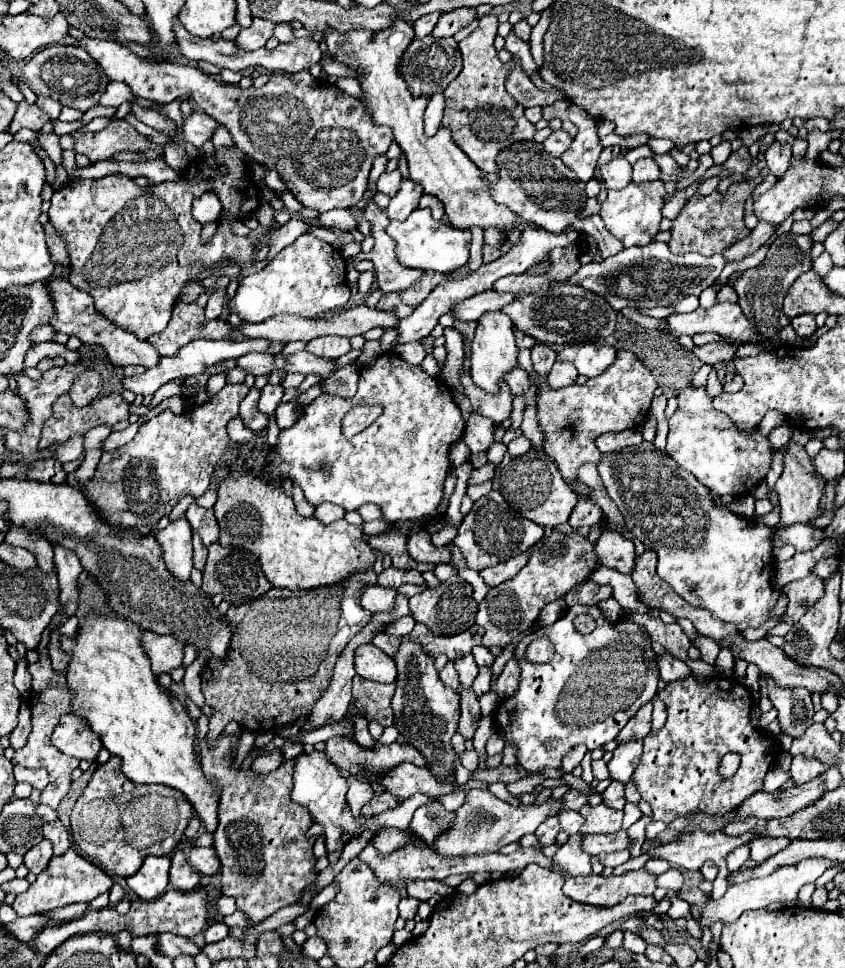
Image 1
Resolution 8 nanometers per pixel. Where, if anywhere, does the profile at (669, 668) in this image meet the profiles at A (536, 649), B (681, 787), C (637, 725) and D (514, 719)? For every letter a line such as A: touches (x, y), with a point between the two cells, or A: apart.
A: apart
B: touches (679, 678)
C: apart
D: touches (656, 666)

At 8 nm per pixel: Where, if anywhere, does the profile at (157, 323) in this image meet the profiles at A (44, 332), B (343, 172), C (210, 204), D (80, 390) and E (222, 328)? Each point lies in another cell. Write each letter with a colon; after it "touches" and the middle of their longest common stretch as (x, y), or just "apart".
A: apart
B: touches (241, 150)
C: touches (200, 196)
D: apart
E: touches (167, 323)

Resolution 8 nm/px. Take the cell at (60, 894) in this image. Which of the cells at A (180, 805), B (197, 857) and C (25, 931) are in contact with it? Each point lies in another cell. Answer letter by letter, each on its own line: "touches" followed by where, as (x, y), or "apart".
A: touches (91, 862)
B: apart
C: touches (32, 914)

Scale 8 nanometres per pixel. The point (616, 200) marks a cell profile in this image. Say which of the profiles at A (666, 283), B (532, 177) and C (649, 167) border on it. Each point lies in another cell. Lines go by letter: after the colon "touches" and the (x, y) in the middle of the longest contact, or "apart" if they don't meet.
A: touches (638, 245)
B: touches (609, 231)
C: touches (645, 181)

